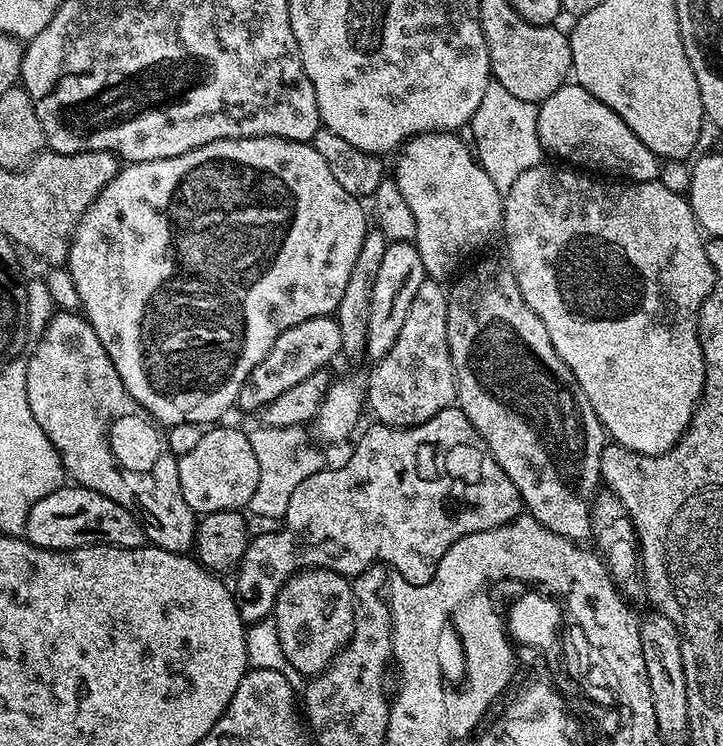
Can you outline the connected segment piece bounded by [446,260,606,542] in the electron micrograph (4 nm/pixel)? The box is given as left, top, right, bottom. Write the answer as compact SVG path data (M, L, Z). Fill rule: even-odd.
M484 260L481 264L474 265L468 273L466 272L457 275L454 280L456 285L447 289L446 338L450 346L452 369L456 375L456 404L464 411L476 433L486 442L486 446L492 457L498 462L498 466L502 466L502 470L506 470L510 482L514 482L520 495L521 505L526 509L527 515L533 516L536 523L547 528L549 532L564 536L568 540L587 541L592 535L592 503L602 484L600 463L602 462L602 450L606 443L606 433L600 424L598 414L594 414L594 406L590 406L586 394L582 394L582 386L576 384L574 374L570 374L570 366L566 366L566 362L562 362L562 358L558 358L558 350L554 350L554 342L550 342L550 334L546 334L546 326L542 326L542 318L538 318L538 314L534 314L534 310L530 310L530 306L526 306L526 302L522 298L522 290L518 290L518 282L507 263L500 261L499 264L496 260Z

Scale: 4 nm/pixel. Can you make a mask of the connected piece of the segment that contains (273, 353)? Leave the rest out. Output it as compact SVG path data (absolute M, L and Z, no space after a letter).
M335 315L310 318L306 322L298 322L298 326L290 326L290 330L278 334L274 346L270 346L270 354L266 354L266 358L262 358L262 362L258 362L258 366L254 366L254 370L250 370L246 382L242 382L242 390L238 390L235 407L241 408L244 412L259 413L260 409L266 407L270 402L274 402L274 398L279 398L286 390L290 390L290 386L298 386L298 382L310 378L310 374L328 368L331 360L335 356L341 355L341 346L342 334L338 331Z

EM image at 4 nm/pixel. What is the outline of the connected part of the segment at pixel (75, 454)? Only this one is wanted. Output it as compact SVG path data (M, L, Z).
M63 310L53 313L49 317L44 334L32 356L27 357L26 366L26 402L30 402L30 414L34 414L34 422L42 426L42 434L50 438L54 450L60 456L60 463L69 477L72 476L77 485L88 488L92 485L90 476L90 450L86 444L86 424L88 424L88 412L90 412L90 396L94 396L96 386L100 388L121 388L122 378L118 378L118 370L114 370L114 362L106 354L105 347L94 333L93 327L87 319L76 312L65 312Z

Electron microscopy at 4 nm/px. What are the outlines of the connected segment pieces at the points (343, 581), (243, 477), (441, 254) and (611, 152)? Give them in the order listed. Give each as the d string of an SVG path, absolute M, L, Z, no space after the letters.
M305 568L297 571L284 585L279 585L280 593L276 596L276 613L274 619L278 626L278 639L282 642L282 650L286 653L286 662L294 666L305 678L319 676L332 665L332 659L348 644L354 630L354 606L356 600L352 596L349 577L339 576L328 568Z
M212 426L204 430L195 447L178 458L178 486L182 486L182 498L186 498L186 506L190 506L196 514L247 509L250 498L254 498L254 490L258 487L258 458L254 454L254 446L250 446L248 432L220 427Z
M456 132L413 136L399 149L396 158L394 179L414 214L414 243L422 258L424 275L430 280L447 281L447 276L455 277L461 271L460 263L471 252L478 251L495 232L497 235L501 231L504 196Z
M565 82L558 90L554 90L554 94L550 94L550 98L540 101L536 113L541 148L549 157L557 156L560 159L557 161L565 165L575 166L592 174L607 174L612 178L623 178L634 184L645 184L647 180L657 179L661 175L659 173L662 167L661 161L644 145L642 138L638 138L638 134L634 134L634 130L630 130L630 126L626 126L626 122L622 122L622 118L618 118L618 114L614 114L610 106L606 106L606 102L594 98L594 94L587 92L578 83Z

